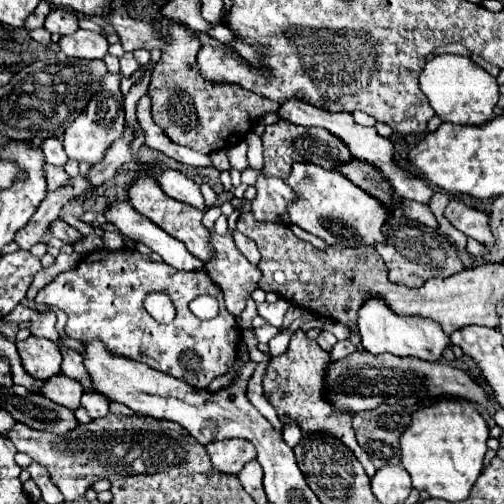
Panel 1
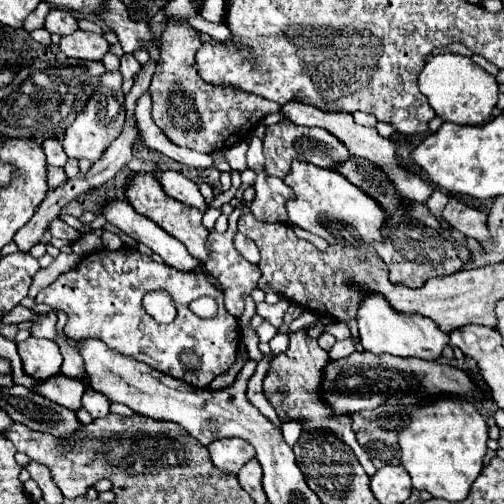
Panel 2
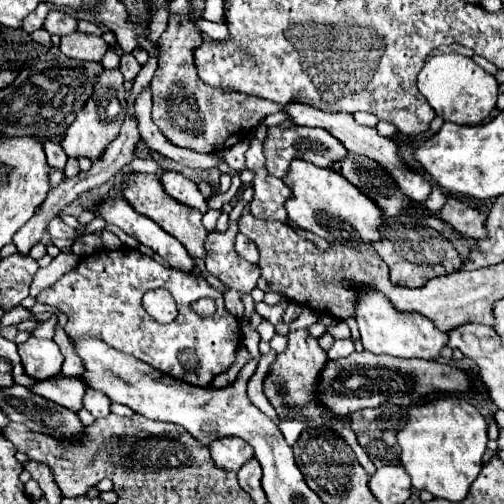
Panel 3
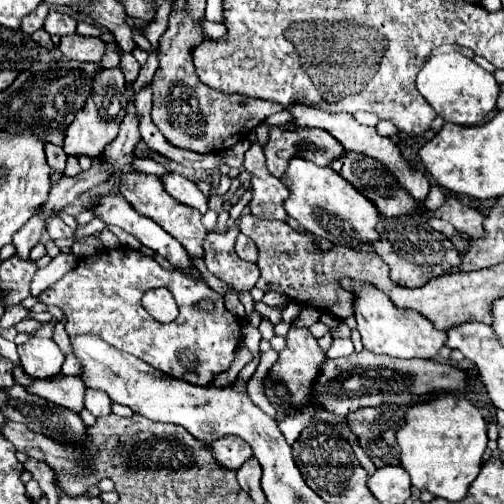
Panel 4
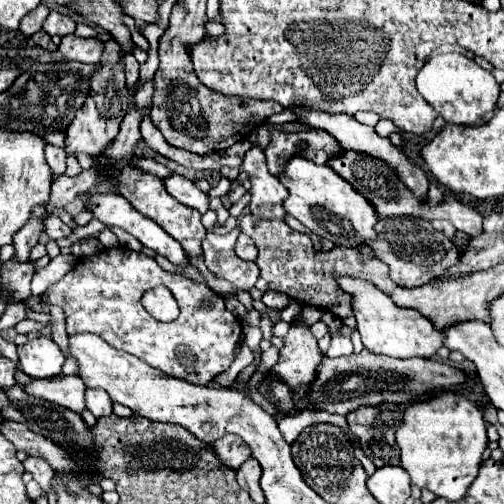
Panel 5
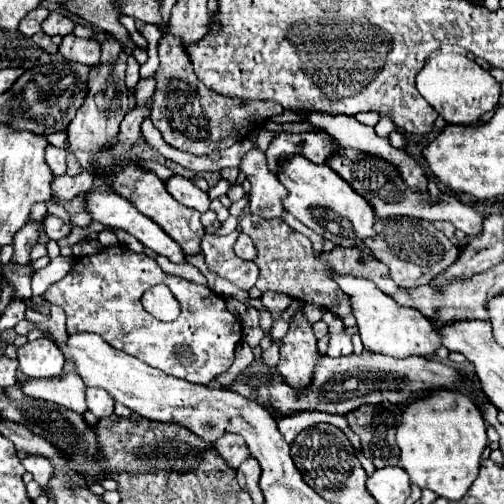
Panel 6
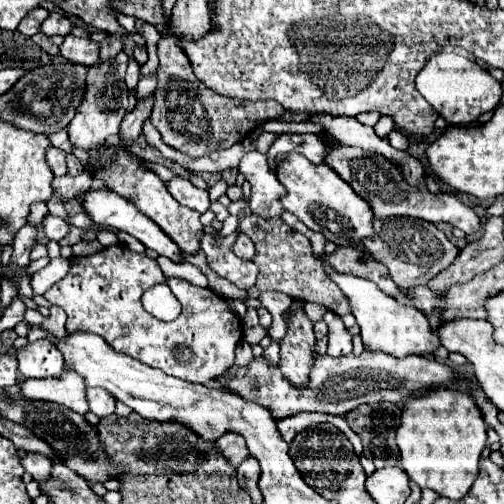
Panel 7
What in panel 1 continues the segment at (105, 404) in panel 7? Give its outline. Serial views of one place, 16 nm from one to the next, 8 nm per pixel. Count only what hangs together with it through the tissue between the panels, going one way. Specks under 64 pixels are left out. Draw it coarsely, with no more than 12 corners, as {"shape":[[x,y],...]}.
{"shape":[[84,392],[82,408],[92,418],[108,414],[108,398],[100,392]]}

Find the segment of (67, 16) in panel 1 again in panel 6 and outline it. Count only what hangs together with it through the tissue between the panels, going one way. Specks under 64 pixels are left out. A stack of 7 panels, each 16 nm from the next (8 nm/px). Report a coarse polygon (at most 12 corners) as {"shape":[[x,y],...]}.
{"shape":[[50,12],[42,32],[66,36],[74,22],[60,12]]}

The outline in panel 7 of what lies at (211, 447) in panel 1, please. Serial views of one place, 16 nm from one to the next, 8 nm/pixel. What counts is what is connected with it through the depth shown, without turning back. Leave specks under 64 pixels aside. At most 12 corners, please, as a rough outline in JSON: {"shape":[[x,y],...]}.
{"shape":[[226,432],[216,440],[232,466],[250,456],[244,438]]}

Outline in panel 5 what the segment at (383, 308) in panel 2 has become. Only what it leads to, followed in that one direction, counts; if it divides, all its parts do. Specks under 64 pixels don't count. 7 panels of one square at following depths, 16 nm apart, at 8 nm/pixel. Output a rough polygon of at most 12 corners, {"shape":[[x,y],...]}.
{"shape":[[340,276],[362,344],[432,358],[442,332],[372,282]]}

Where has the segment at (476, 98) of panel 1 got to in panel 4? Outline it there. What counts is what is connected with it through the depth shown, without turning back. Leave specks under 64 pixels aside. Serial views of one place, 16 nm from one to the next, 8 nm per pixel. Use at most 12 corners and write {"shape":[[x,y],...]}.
{"shape":[[458,52],[430,56],[416,86],[438,116],[480,124],[500,84]]}

